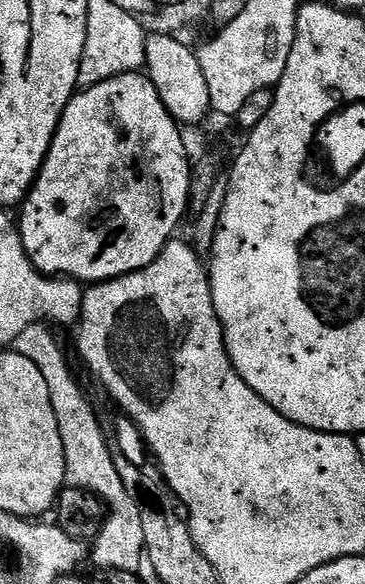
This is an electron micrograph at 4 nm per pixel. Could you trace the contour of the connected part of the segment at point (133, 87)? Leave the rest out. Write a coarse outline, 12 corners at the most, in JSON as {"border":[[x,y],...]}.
{"border":[[148,73],[78,89],[29,195],[46,276],[147,268],[189,209]]}

